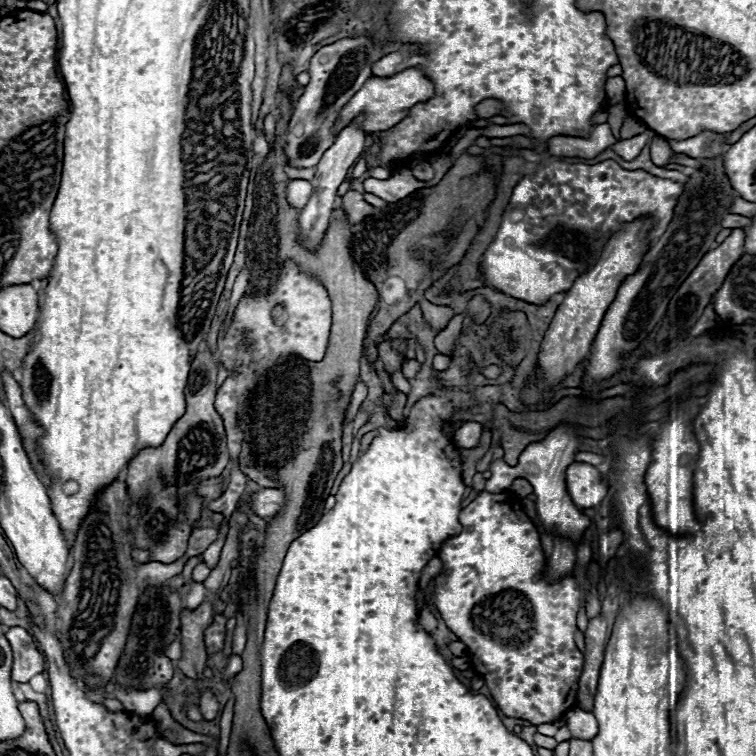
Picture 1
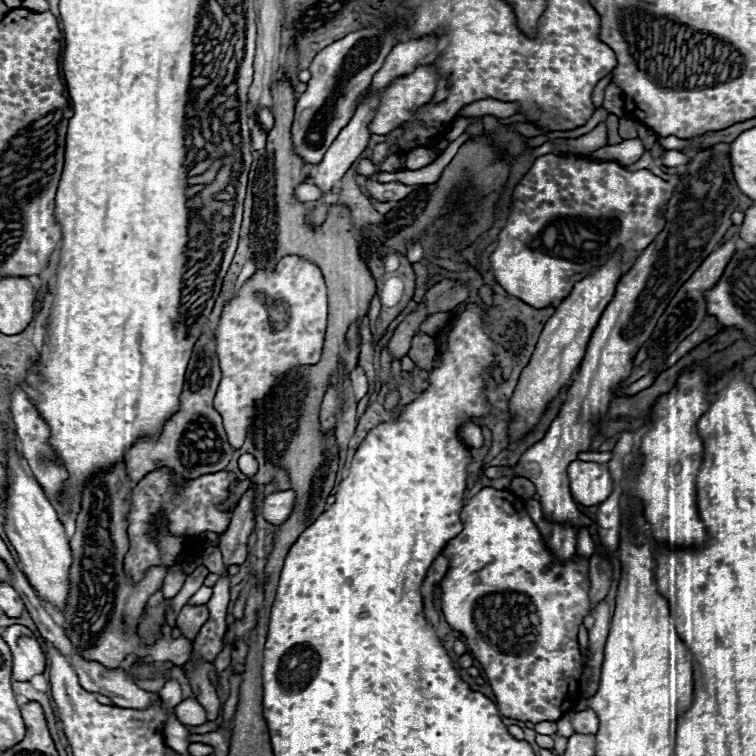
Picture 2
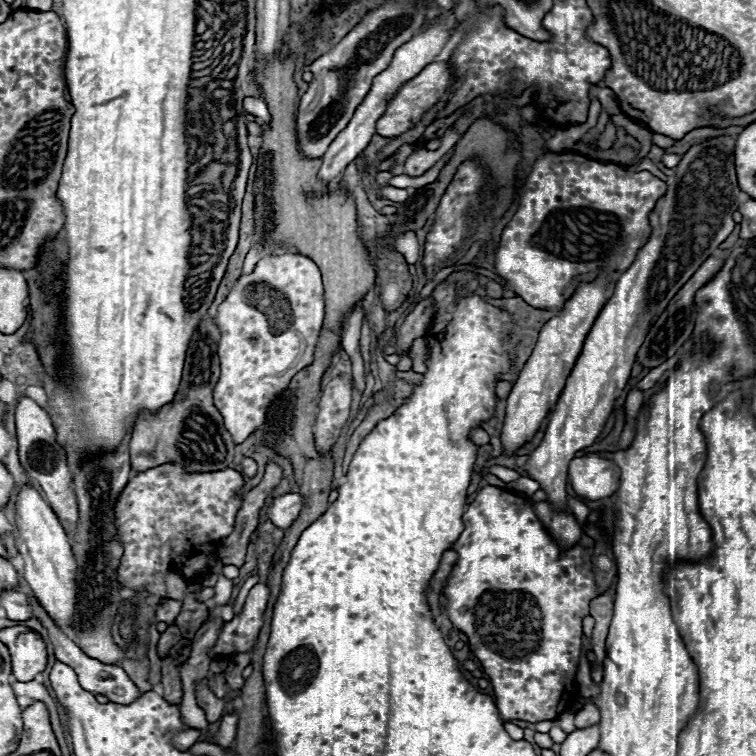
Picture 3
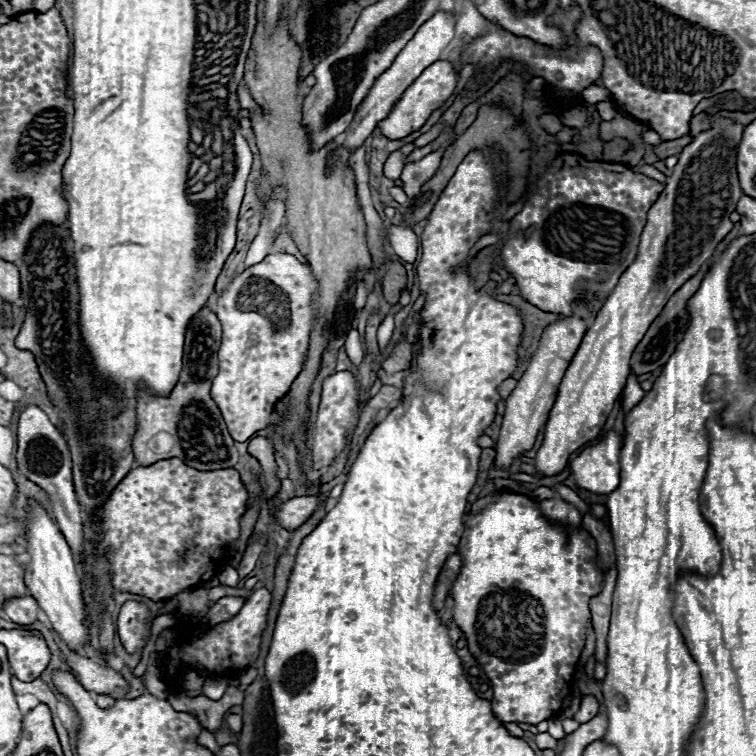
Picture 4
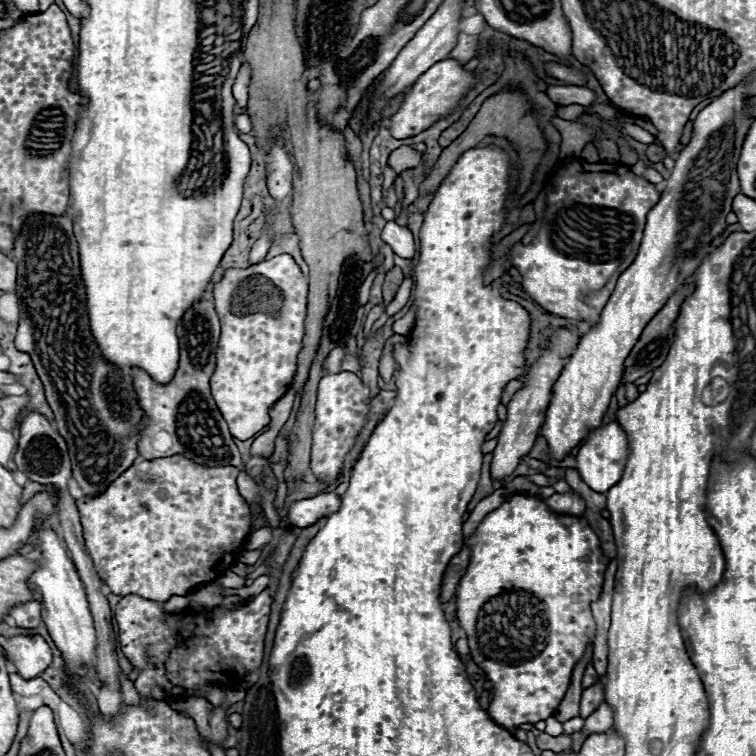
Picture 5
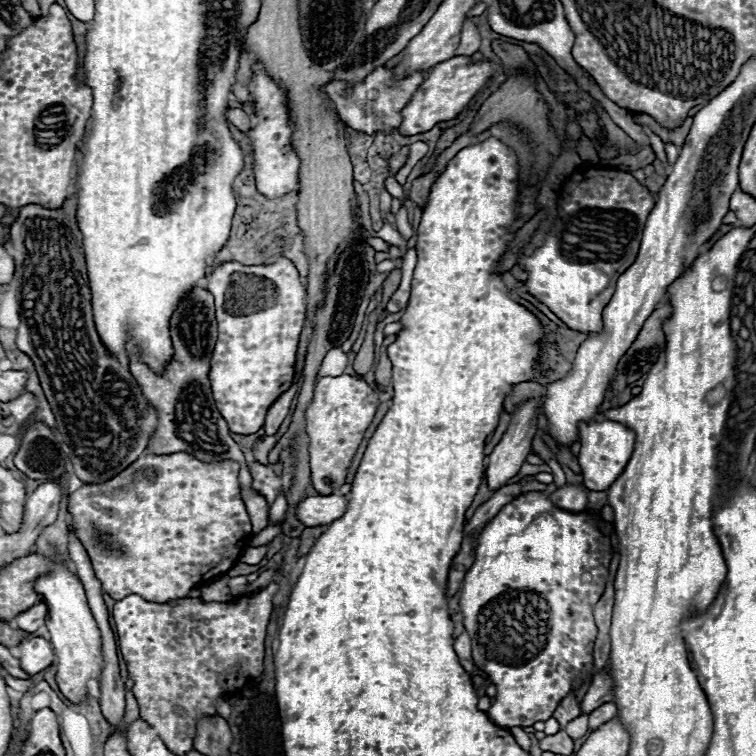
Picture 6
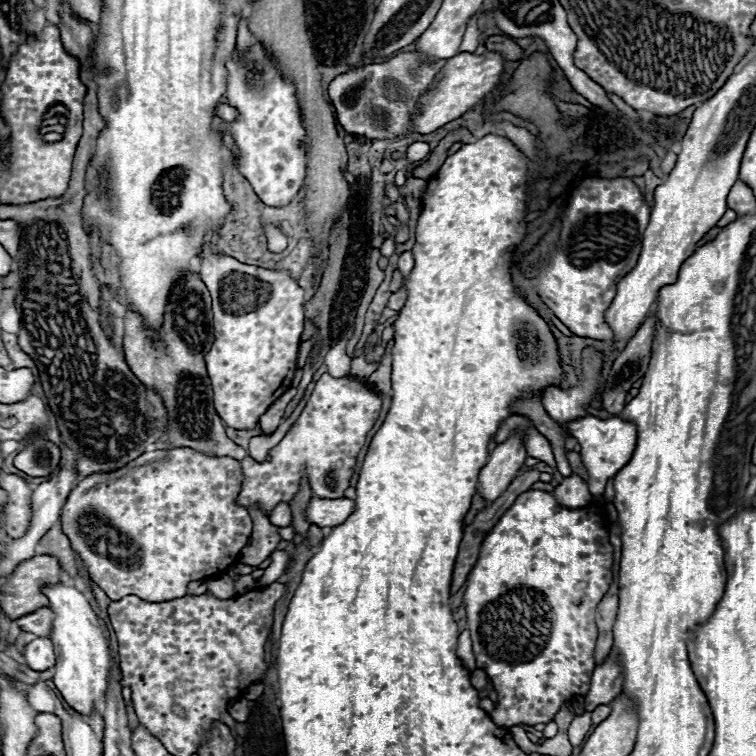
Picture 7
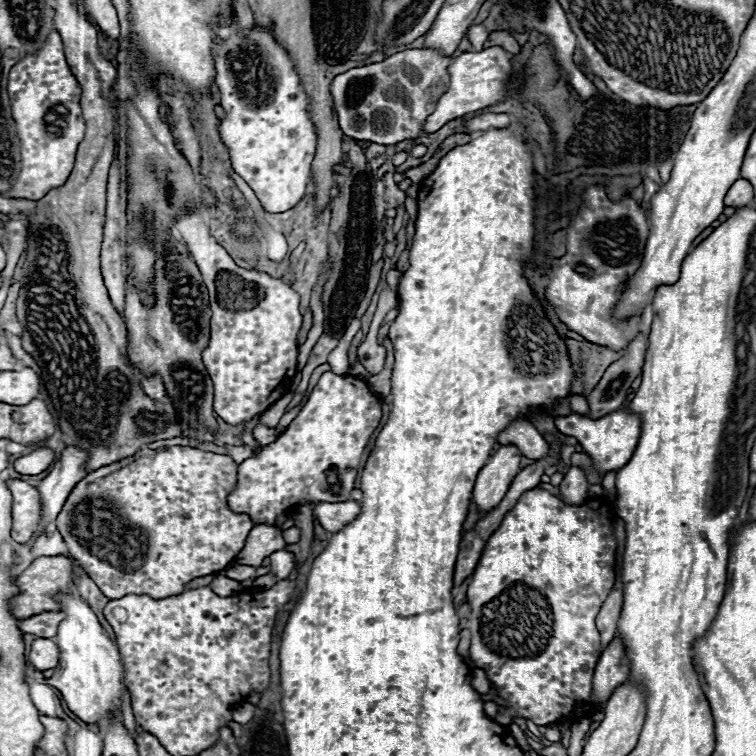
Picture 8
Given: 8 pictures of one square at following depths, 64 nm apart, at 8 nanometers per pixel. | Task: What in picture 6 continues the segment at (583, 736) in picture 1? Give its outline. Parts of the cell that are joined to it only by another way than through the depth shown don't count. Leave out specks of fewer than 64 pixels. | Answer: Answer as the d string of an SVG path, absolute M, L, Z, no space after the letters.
M606 668L594 674L594 680L582 700L582 714L590 714L600 704L606 704L610 700L612 700L612 678L608 676L608 668Z

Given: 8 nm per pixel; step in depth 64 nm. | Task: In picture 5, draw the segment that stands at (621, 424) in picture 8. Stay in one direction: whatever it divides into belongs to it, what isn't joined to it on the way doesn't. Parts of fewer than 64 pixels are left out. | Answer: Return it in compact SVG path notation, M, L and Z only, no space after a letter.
M616 424L590 432L576 456L576 472L594 492L608 492L620 480L626 456L626 432Z

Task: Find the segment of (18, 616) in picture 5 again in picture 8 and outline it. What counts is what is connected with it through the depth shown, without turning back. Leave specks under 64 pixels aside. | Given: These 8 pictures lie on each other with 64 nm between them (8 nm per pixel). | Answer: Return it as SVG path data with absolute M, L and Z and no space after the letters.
M40 612L34 614L30 618L20 620L20 630L26 634L34 634L34 636L44 636L44 638L52 638L56 636L56 624L60 624L60 620L64 618L62 612Z

